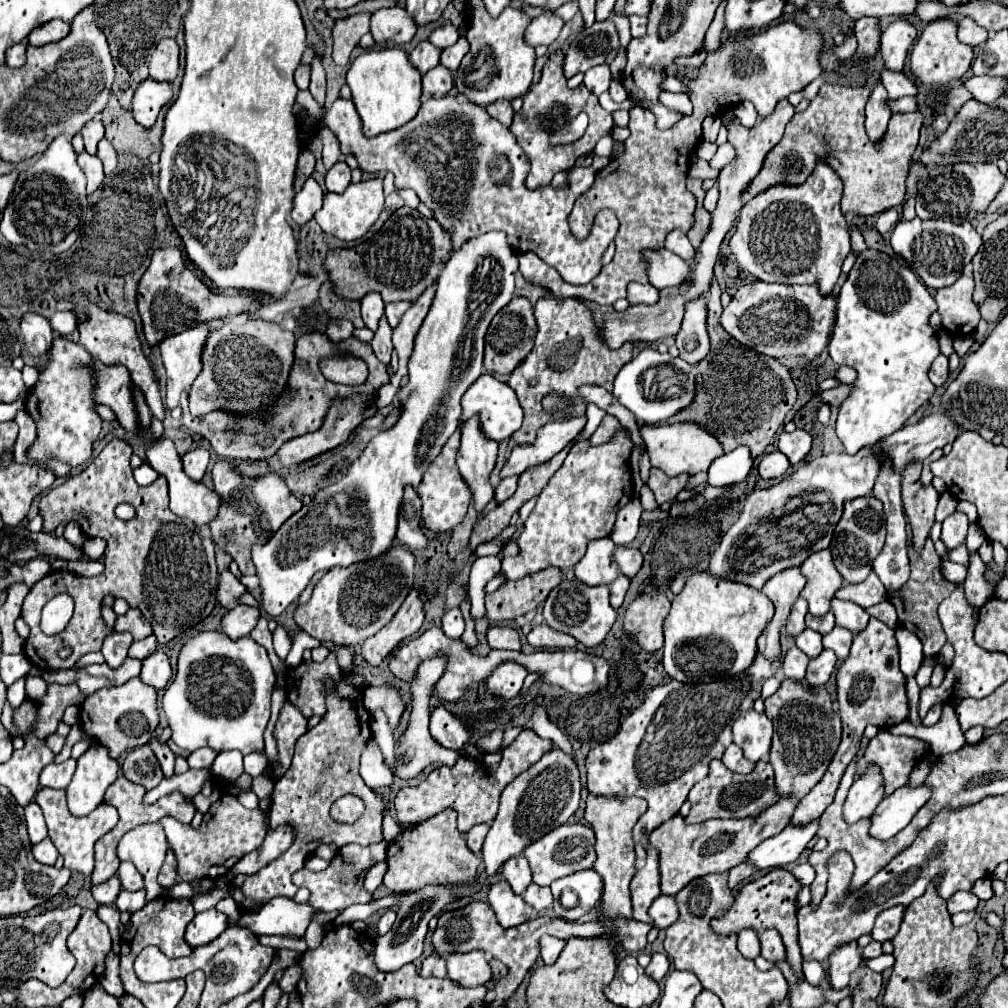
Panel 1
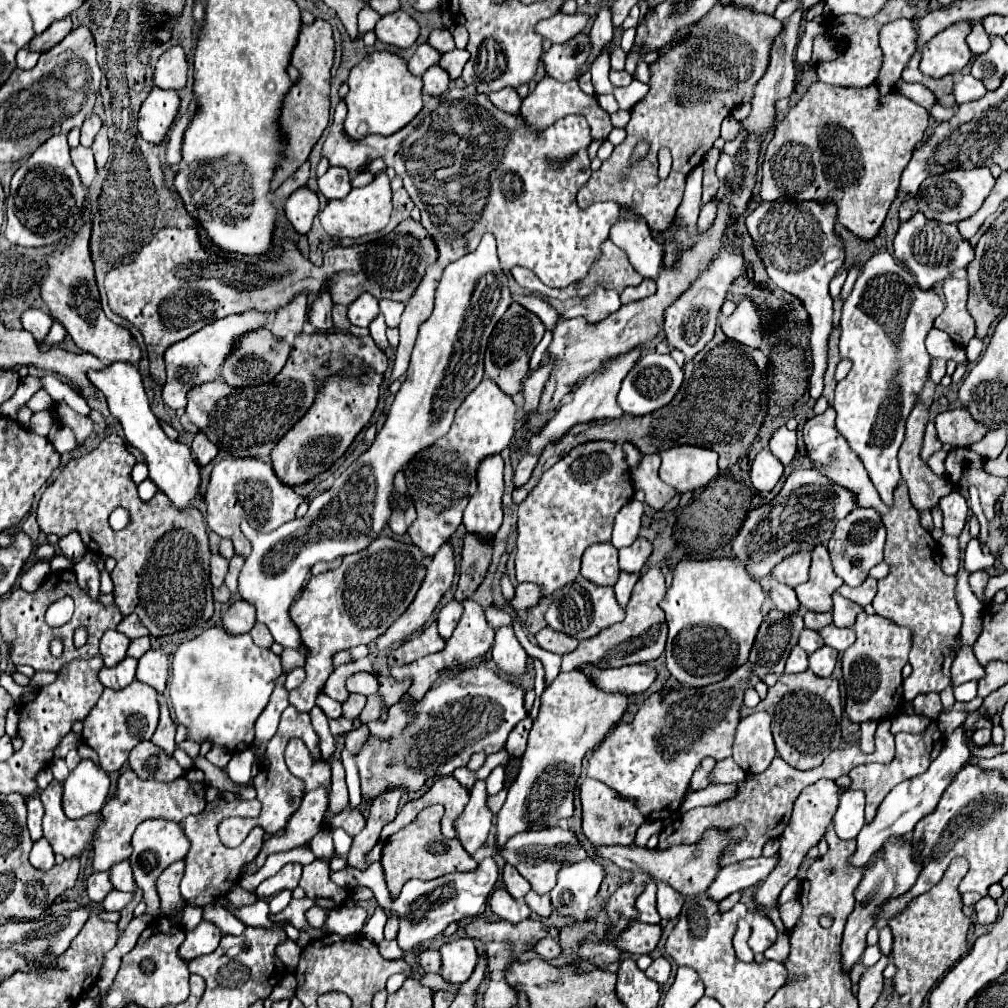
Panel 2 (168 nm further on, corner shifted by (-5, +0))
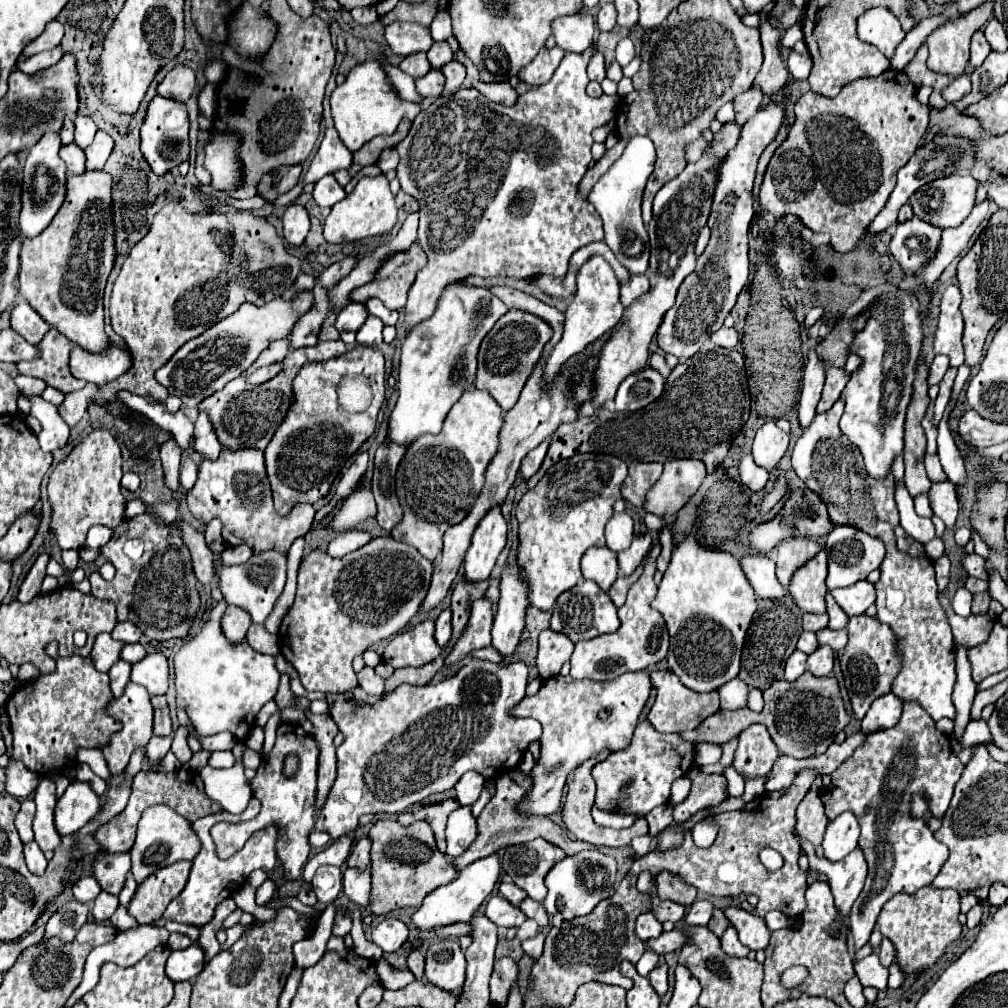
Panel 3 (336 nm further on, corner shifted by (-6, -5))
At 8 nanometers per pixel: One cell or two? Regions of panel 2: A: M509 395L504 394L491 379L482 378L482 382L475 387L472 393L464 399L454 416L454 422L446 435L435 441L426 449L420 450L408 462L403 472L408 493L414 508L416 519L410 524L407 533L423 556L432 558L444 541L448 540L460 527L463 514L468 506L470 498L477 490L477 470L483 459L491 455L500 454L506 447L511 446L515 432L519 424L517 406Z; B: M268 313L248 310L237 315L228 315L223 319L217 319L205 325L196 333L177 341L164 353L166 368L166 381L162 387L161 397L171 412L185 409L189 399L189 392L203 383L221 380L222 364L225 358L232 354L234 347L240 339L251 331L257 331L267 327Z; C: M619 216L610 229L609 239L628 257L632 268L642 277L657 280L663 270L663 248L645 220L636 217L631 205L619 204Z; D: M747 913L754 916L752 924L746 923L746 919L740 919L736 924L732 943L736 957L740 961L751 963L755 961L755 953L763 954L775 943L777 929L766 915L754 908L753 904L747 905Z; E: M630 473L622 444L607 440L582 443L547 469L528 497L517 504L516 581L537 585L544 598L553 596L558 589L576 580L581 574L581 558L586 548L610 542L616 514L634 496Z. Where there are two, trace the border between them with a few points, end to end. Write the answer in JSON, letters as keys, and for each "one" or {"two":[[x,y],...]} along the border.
{"A":"one","B":"one","C":"one","D":{"two":[[750,925],[747,944],[754,953]]},"E":"one"}

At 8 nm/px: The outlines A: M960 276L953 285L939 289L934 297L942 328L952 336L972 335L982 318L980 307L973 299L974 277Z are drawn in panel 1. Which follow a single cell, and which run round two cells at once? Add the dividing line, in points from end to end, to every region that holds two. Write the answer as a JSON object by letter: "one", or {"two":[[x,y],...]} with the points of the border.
{"A":"one"}

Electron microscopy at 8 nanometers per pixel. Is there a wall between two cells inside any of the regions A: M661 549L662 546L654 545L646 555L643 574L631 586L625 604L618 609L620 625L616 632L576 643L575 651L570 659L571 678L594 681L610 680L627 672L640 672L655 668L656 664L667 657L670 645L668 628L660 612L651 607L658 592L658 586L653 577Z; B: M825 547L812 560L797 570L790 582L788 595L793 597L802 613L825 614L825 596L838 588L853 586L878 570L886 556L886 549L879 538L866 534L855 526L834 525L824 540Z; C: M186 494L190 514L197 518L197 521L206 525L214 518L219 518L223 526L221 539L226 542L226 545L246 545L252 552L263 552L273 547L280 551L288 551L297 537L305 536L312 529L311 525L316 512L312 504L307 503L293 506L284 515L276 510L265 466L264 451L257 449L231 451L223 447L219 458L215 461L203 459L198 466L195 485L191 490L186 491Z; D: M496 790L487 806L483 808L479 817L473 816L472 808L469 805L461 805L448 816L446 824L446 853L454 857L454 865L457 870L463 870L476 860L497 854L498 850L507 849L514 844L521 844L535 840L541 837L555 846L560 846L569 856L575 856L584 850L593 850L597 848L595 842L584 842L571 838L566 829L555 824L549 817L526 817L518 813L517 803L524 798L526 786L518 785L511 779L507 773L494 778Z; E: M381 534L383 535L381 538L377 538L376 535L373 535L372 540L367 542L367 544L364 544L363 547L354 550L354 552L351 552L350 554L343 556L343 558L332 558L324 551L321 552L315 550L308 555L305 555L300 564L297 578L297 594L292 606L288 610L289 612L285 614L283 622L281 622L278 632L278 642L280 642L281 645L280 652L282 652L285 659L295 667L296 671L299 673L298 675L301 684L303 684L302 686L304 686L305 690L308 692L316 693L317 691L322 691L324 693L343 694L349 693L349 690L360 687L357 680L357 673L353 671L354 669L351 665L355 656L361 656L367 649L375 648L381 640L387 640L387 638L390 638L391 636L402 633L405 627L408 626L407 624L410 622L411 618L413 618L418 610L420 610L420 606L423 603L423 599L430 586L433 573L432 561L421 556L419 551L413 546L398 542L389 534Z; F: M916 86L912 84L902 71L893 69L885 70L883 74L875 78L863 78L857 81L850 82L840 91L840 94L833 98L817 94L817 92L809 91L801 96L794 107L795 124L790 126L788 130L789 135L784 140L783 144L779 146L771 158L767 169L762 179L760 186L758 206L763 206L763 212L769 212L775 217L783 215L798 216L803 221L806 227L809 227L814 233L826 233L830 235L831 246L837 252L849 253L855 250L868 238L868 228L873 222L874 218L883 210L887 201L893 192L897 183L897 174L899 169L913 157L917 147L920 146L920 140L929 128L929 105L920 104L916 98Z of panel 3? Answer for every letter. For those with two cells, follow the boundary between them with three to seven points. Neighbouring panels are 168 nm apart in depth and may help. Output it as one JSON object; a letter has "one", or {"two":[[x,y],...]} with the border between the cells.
{"A":"one","B":{"two":[[824,549],[827,556],[825,583],[829,591]]},"C":"one","D":{"two":[[478,817],[476,821],[478,832],[475,840],[459,856],[454,858]]},"E":"one","F":"one"}

